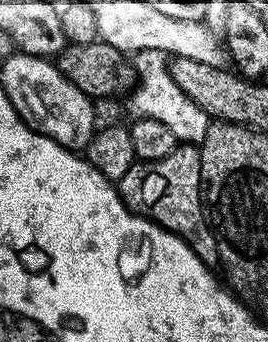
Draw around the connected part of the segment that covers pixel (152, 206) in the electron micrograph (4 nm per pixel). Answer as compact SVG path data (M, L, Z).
M176 145L175 150L169 152L169 156L152 162L136 160L129 172L119 178L117 189L123 197L123 203L134 214L151 219L161 229L173 232L178 238L185 240L205 265L214 267L219 262L215 231L207 223L207 211L203 209L198 145Z

